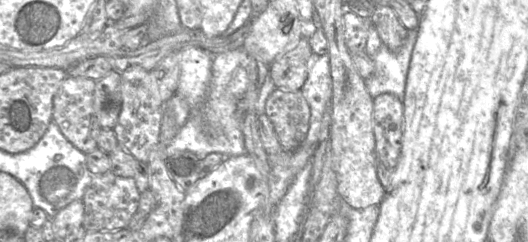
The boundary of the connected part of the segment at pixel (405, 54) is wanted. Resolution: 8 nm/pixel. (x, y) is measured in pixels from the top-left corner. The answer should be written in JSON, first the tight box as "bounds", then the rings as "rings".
{"bounds":[365,19,418,103],"rings":[[[371,19],[366,20],[370,20],[370,22],[368,23],[368,39],[365,53],[373,58],[375,66],[374,74],[365,80],[367,91],[373,99],[380,94],[390,93],[399,98],[403,103],[411,56],[416,43],[418,29],[408,30],[407,39],[402,47],[397,51],[391,51],[382,44]]]}

